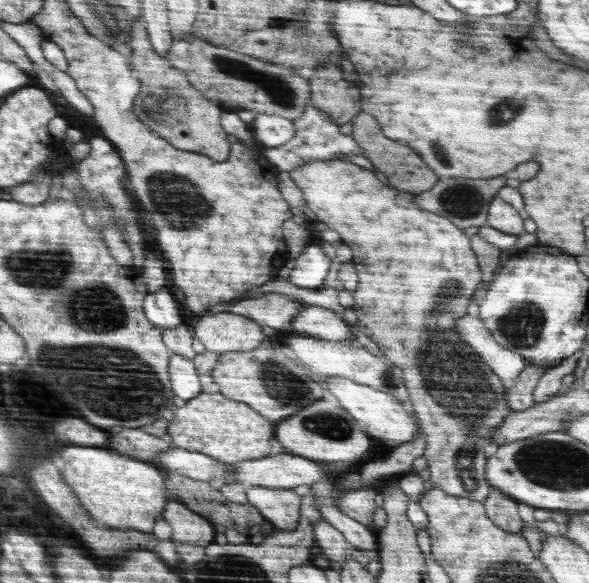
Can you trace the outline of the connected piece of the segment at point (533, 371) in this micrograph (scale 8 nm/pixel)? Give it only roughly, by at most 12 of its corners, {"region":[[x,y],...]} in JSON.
{"region":[[527,364],[506,387],[512,411],[534,405],[538,379],[560,364]]}

